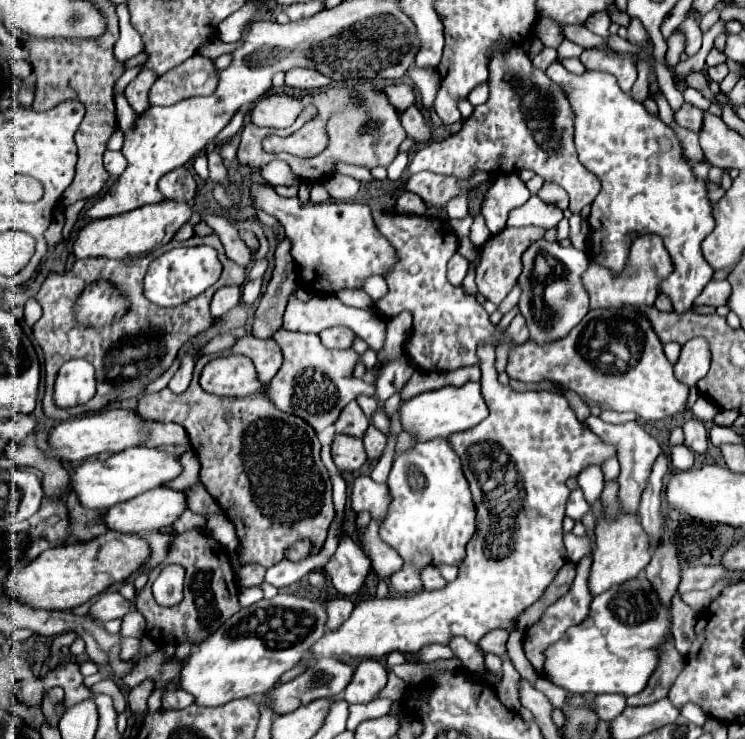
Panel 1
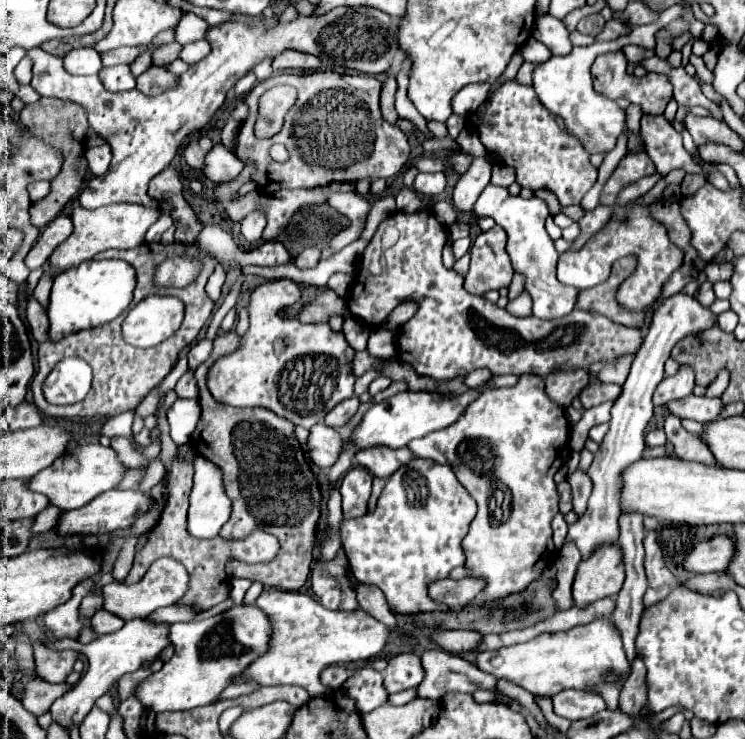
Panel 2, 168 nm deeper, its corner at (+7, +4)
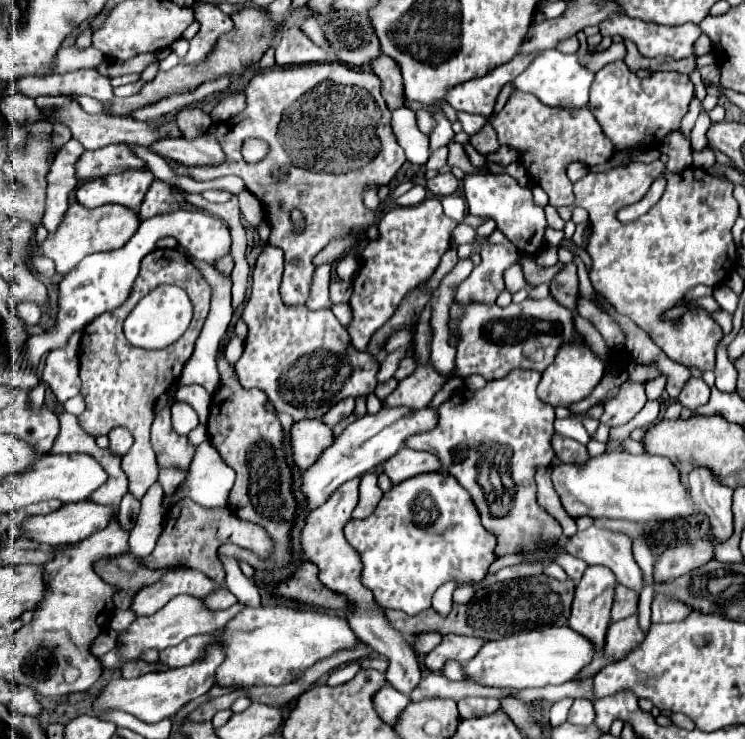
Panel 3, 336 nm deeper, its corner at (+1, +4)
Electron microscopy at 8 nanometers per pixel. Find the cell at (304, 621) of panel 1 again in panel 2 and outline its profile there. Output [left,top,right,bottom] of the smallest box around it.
[133,604,271,712]

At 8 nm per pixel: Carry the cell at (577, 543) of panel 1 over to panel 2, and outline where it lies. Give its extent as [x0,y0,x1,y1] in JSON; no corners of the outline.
[551,514,567,548]

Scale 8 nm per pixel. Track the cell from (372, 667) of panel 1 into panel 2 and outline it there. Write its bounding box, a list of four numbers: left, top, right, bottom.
[341,668,387,714]

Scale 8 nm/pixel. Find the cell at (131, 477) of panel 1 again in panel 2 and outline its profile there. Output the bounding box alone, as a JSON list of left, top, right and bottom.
[29,444,125,512]

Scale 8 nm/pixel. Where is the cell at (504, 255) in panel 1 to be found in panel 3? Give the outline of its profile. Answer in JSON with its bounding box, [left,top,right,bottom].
[455,230,519,304]

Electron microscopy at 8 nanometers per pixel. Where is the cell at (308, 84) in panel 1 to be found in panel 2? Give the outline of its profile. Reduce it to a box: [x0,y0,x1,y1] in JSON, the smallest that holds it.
[273,50,321,70]

